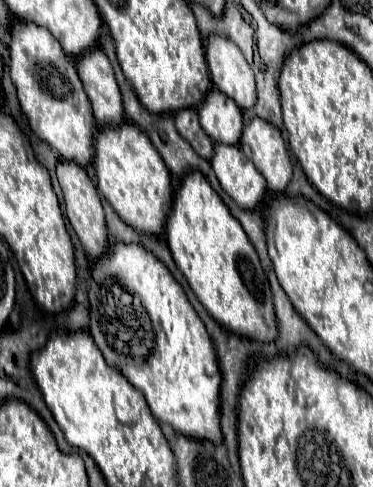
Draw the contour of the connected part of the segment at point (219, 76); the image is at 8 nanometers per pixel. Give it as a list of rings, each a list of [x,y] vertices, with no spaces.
[[[221,35],[209,37],[205,59],[211,81],[221,93],[231,97],[241,109],[251,109],[257,103],[253,69],[233,41]]]

